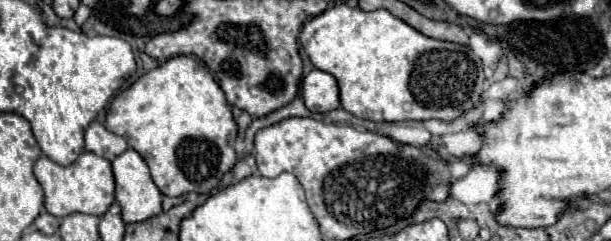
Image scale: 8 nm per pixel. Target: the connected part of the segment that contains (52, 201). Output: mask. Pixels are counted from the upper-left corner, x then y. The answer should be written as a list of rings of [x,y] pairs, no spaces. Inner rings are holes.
[[[83,152],[69,166],[59,166],[53,160],[49,160],[47,156],[41,156],[35,162],[33,172],[35,172],[37,182],[43,188],[47,212],[51,212],[57,218],[65,218],[65,216],[75,214],[75,212],[101,216],[109,210],[109,206],[115,200],[115,180],[113,180],[113,172],[111,172],[111,162],[97,156],[97,154]]]

